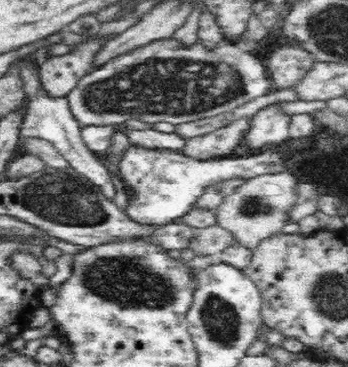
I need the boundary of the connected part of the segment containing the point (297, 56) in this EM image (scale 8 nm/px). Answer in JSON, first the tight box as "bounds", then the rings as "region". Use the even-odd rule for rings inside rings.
{"bounds":[264,46,314,89],"region":[[[282,46],[270,52],[264,64],[274,89],[282,89],[296,86],[312,69],[314,59],[300,46]]]}

